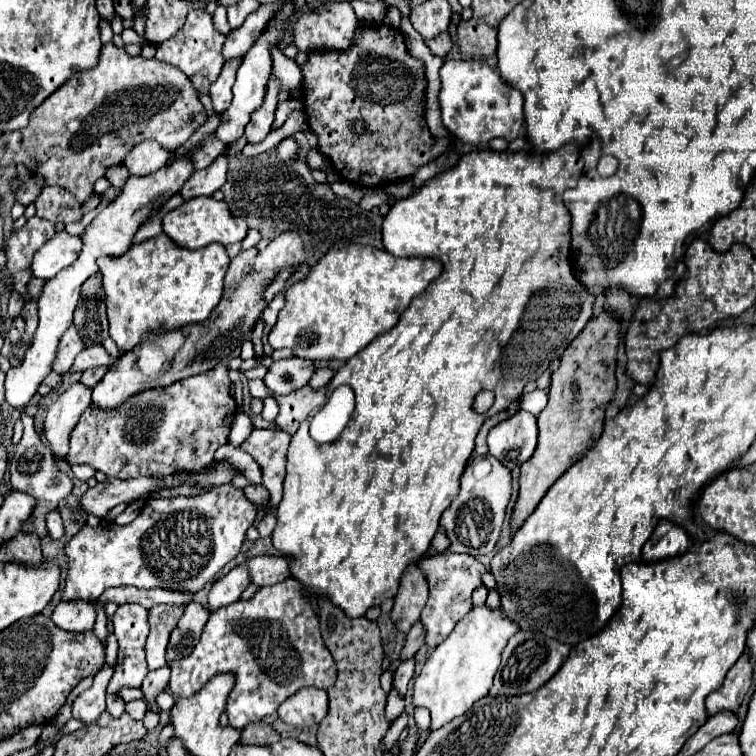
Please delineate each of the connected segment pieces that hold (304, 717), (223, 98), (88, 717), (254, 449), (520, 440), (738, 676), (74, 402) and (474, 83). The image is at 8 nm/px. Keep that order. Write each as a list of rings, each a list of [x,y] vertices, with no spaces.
[[[303,688],[303,692],[293,694],[279,706],[279,718],[285,724],[307,728],[319,724],[329,710],[329,696],[319,688]]]
[[[241,60],[227,62],[223,66],[217,82],[213,82],[211,88],[209,88],[209,96],[211,96],[211,102],[213,102],[213,110],[215,112],[223,112],[231,104],[231,86],[235,82],[235,72],[239,68],[239,62]]]
[[[103,668],[101,672],[95,674],[91,688],[87,688],[75,700],[73,718],[83,720],[85,724],[95,724],[95,720],[99,720],[99,716],[105,712],[105,696],[107,696],[105,688],[109,684],[111,674],[113,674],[113,668]]]
[[[257,430],[239,446],[251,454],[263,470],[263,486],[267,488],[271,507],[277,507],[283,496],[283,476],[285,476],[285,454],[291,436],[281,430]]]
[[[519,410],[491,428],[487,444],[489,454],[507,468],[523,464],[537,446],[537,418],[531,412]]]
[[[745,652],[727,672],[721,688],[707,696],[707,712],[709,714],[717,714],[723,710],[737,712],[749,688],[751,688],[751,664],[749,652]]]
[[[73,382],[59,398],[51,404],[47,416],[45,416],[45,436],[49,444],[53,446],[53,452],[59,458],[67,456],[67,440],[75,424],[79,422],[79,416],[89,408],[91,404],[91,388],[87,388],[81,382]]]
[[[445,60],[441,66],[439,108],[443,126],[465,144],[485,146],[493,138],[511,142],[523,130],[521,92],[509,88],[485,60]]]

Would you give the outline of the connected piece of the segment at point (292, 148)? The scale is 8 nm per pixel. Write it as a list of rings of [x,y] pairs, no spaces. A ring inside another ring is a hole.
[[[285,138],[285,140],[281,140],[281,142],[279,142],[279,146],[277,146],[275,150],[277,150],[277,156],[279,156],[281,160],[293,162],[295,158],[299,158],[299,150],[301,150],[301,146],[299,146],[295,140]]]

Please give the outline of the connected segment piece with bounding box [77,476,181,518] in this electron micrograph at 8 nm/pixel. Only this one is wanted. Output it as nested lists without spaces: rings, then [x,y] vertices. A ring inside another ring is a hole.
[[[139,476],[131,480],[119,480],[119,478],[107,478],[105,482],[89,488],[81,500],[77,502],[77,508],[81,508],[87,514],[95,514],[97,518],[103,518],[113,506],[129,500],[143,498],[151,490],[161,490],[161,488],[171,488],[179,486],[181,478],[179,476],[163,476],[159,480],[149,478],[149,476]]]

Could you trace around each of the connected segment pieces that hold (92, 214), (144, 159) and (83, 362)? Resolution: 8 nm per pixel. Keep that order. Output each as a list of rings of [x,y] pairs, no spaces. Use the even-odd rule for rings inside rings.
[[[101,199],[97,208],[85,214],[79,222],[68,223],[65,225],[65,230],[71,235],[80,235],[84,232],[86,227],[92,222],[92,220],[99,214],[99,212],[108,206],[110,202],[106,199]]]
[[[147,140],[143,144],[137,144],[129,152],[129,156],[125,158],[125,166],[129,174],[149,176],[159,168],[163,168],[167,164],[167,158],[169,158],[169,152],[161,144],[155,144],[155,140]]]
[[[91,346],[91,348],[85,348],[83,352],[77,354],[75,358],[75,364],[71,366],[71,372],[75,370],[87,370],[87,368],[97,368],[97,366],[107,366],[111,368],[113,364],[119,362],[119,358],[123,356],[125,352],[119,352],[119,356],[111,356],[107,354],[107,350],[103,346]]]

